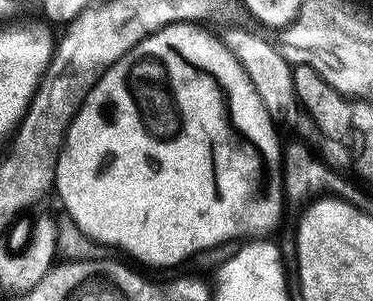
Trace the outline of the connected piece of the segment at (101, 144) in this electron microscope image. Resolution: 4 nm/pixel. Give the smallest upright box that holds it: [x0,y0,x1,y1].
[55,22,283,266]

